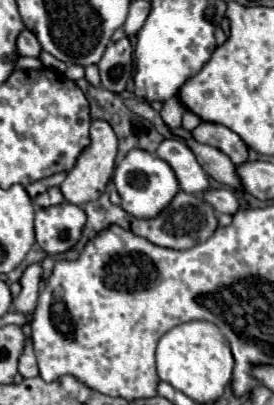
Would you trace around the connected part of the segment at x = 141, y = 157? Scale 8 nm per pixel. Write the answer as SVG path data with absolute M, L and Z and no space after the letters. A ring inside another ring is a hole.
M130 150L126 158L120 162L120 166L114 172L114 184L122 198L122 208L134 216L134 218L154 218L180 190L174 170L156 154L150 154L146 150Z

